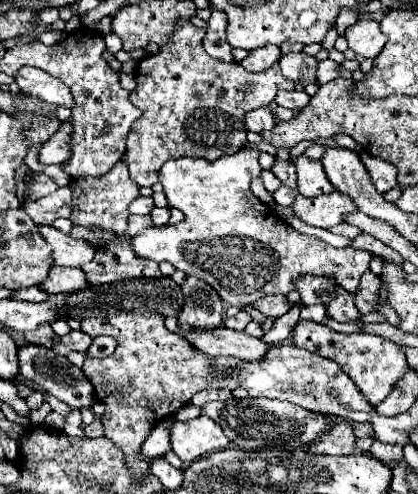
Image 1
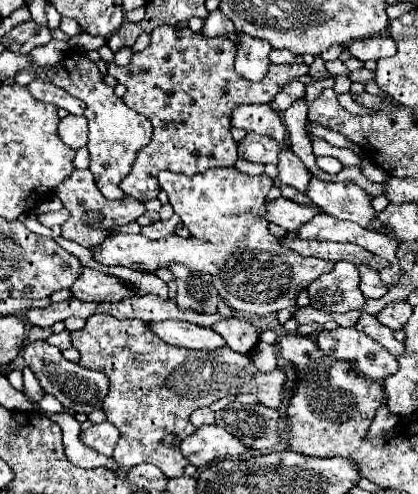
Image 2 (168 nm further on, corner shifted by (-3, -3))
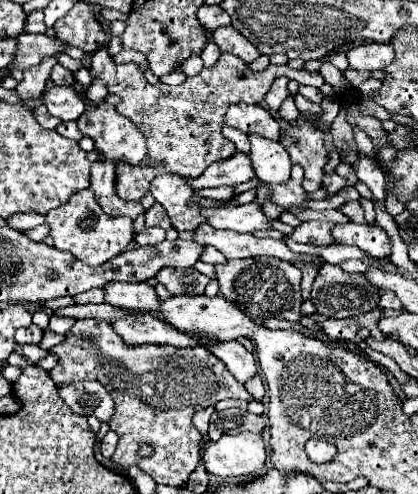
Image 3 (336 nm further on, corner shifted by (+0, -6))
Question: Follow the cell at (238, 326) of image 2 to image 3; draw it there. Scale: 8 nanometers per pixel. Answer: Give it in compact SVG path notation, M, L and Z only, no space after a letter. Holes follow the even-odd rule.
M228 340L228 342L218 342L210 348L214 356L218 356L224 366L230 370L230 374L240 382L246 384L252 376L256 376L256 360L252 352L248 352L240 342Z

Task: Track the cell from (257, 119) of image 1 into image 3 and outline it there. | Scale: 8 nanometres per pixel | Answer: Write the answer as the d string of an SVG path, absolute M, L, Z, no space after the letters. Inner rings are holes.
M242 102L232 104L226 114L226 124L234 126L242 132L260 134L268 140L278 140L278 132L280 132L278 120L274 120L270 116L270 112L266 108L262 108L260 104L254 104L254 106L246 106Z

